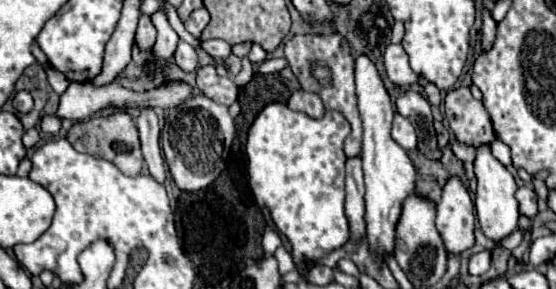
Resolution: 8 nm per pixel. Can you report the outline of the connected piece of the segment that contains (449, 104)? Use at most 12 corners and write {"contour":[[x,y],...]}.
{"contour":[[469,87],[447,93],[445,117],[467,145],[495,139]]}

